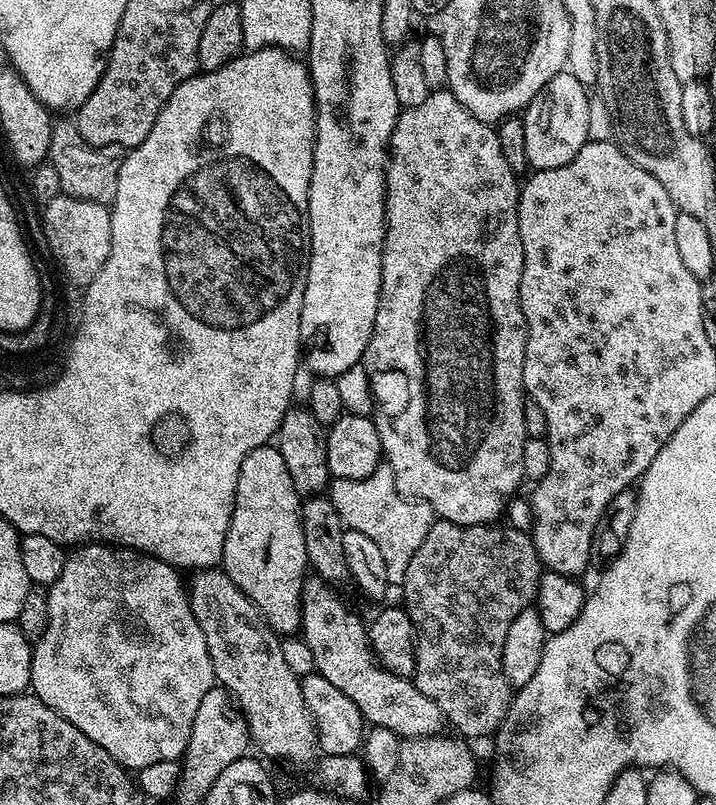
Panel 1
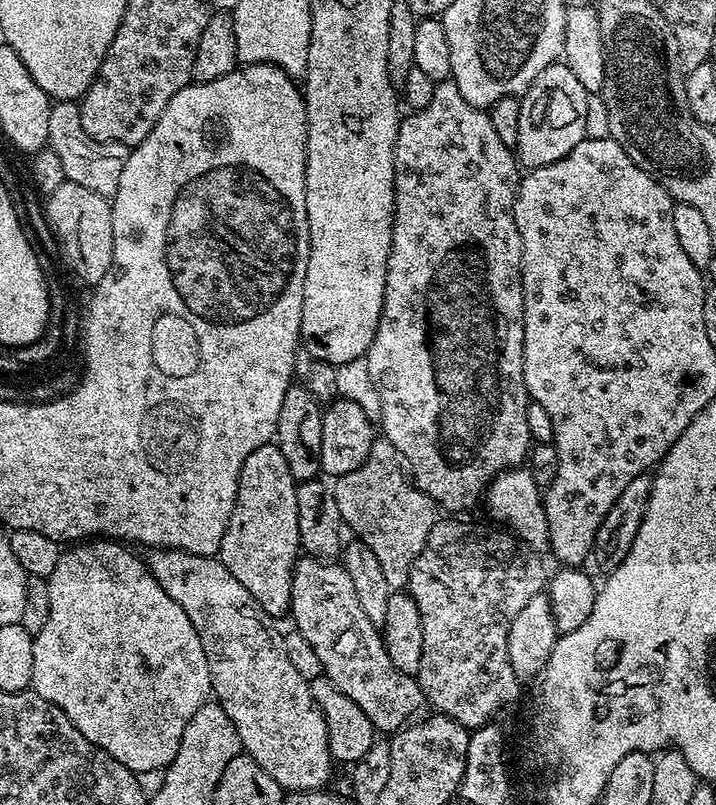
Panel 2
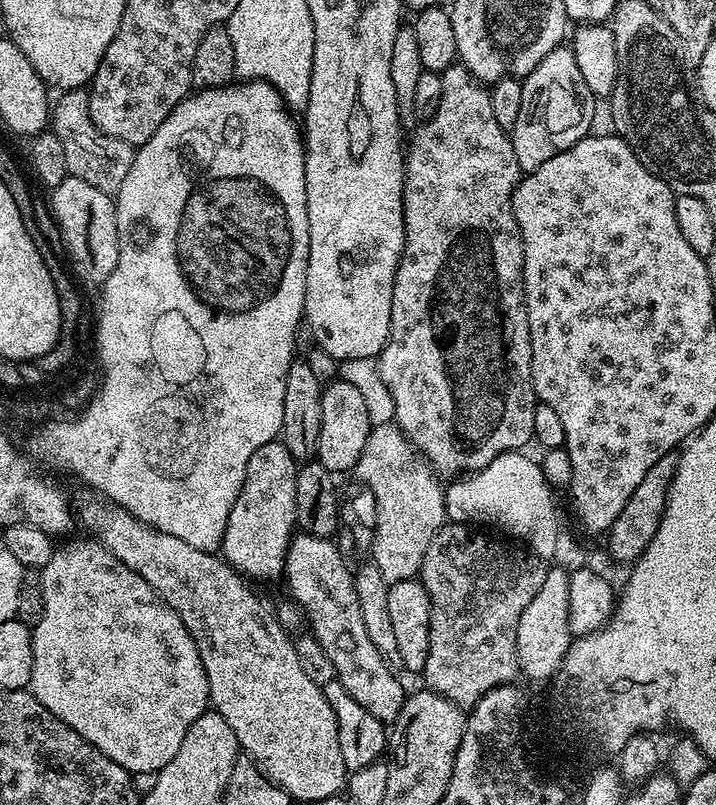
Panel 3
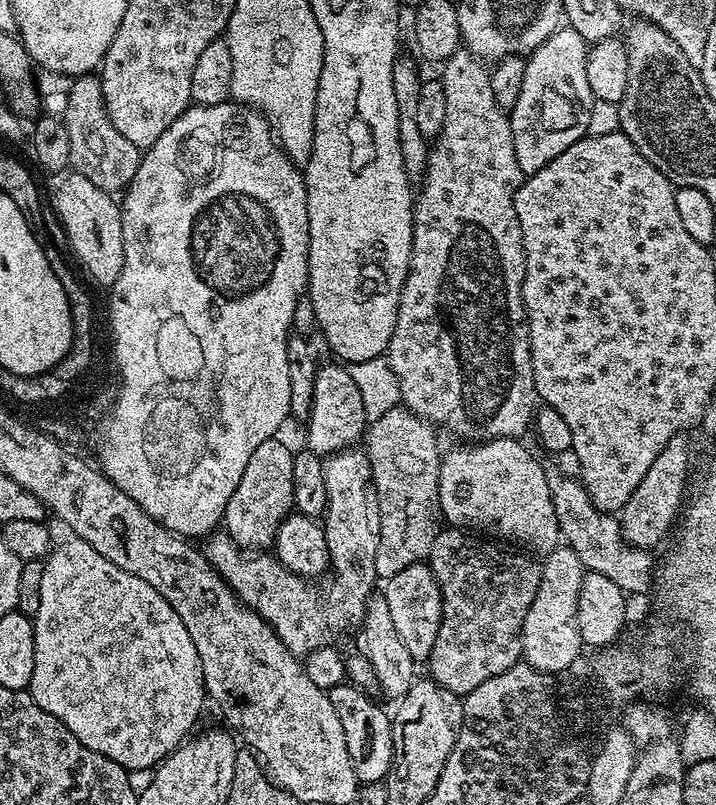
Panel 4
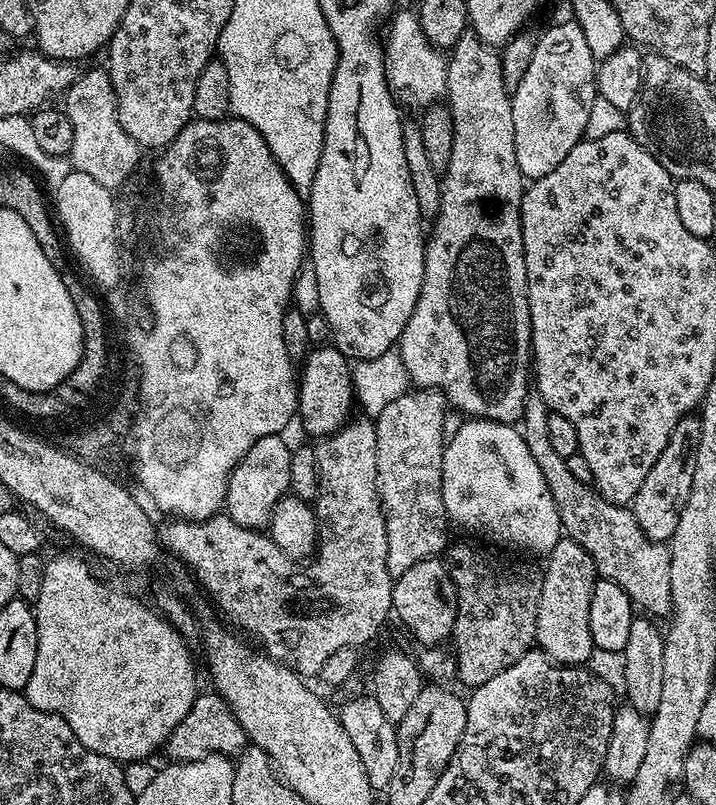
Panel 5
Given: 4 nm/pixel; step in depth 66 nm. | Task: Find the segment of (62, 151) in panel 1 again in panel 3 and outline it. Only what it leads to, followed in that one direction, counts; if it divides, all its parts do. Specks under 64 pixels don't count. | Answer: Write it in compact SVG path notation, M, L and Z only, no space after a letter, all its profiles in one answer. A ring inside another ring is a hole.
M69 88L57 96L60 97L57 100L55 97L50 108L50 131L62 142L68 175L82 178L82 182L90 182L90 186L98 186L98 190L115 194L132 165L133 145L110 138L94 126L88 117L88 93L84 88Z

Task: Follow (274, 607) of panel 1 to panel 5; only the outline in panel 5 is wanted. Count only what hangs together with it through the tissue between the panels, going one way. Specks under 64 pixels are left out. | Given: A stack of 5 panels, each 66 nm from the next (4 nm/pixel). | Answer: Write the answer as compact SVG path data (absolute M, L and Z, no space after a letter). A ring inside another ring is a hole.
M280 434L258 438L258 442L254 442L254 446L246 450L246 454L232 472L224 508L226 515L234 522L238 522L238 526L257 530L267 529L277 502L283 496L289 495L292 448L283 440L284 438Z

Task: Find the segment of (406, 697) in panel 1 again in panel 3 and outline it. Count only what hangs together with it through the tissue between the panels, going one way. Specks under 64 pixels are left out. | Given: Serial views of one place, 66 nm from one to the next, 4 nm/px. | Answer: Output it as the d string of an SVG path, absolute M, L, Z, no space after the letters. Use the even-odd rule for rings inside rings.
M297 531L292 537L286 550L284 559L284 570L282 580L288 583L288 592L291 603L300 609L303 619L306 621L307 631L326 650L326 655L330 657L330 662L336 671L335 680L342 686L346 686L346 694L358 702L374 718L391 722L396 719L396 715L402 710L406 699L406 691L400 685L398 677L392 673L393 665L385 660L382 654L378 654L378 648L374 642L370 642L370 634L366 634L366 625L362 622L362 610L358 610L358 594L356 593L356 582L353 569L348 569L348 564L344 561L344 556L340 553L337 541L324 536L315 536L309 532Z

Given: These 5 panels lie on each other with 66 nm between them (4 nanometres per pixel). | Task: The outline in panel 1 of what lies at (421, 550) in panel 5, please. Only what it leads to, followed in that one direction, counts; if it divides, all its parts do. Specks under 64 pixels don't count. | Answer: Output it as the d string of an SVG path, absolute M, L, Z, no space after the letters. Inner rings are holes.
M387 462L381 463L368 478L333 479L326 494L334 502L334 510L338 510L345 529L366 534L366 538L378 545L382 559L386 561L389 585L403 585L410 558L414 558L418 546L422 546L426 534L430 534L434 519L431 506L425 500L411 499L397 490L394 470Z

